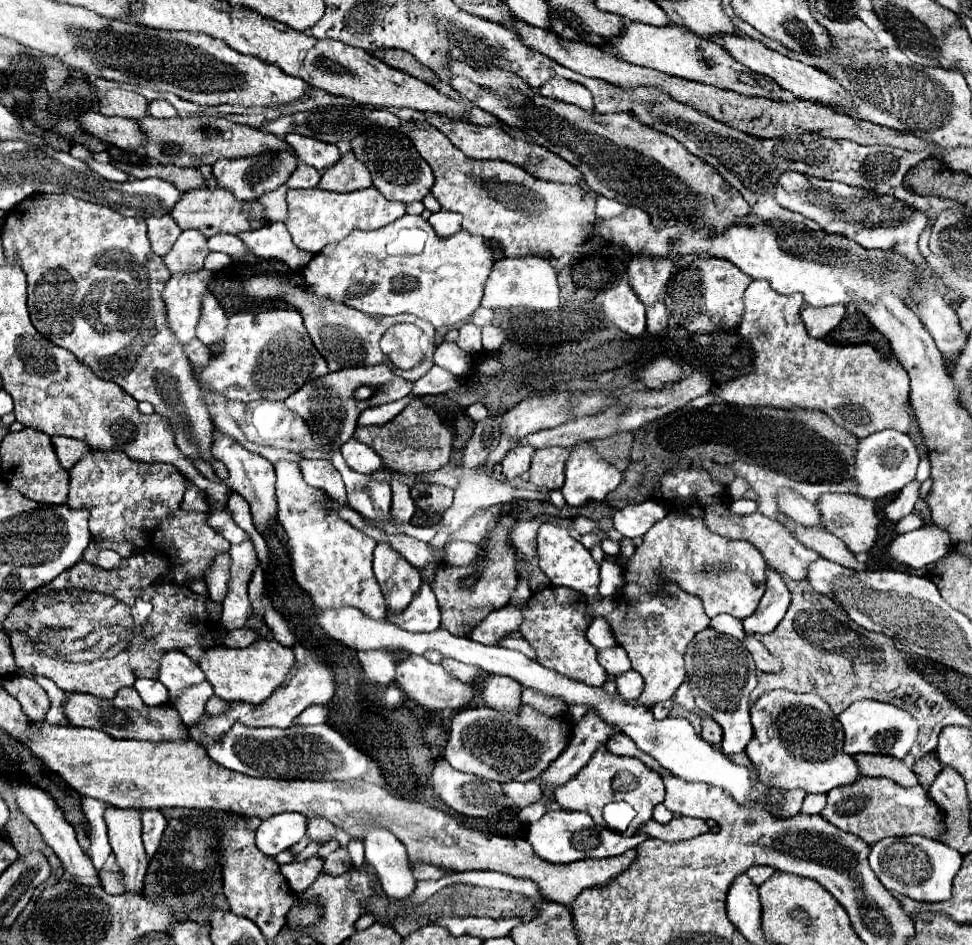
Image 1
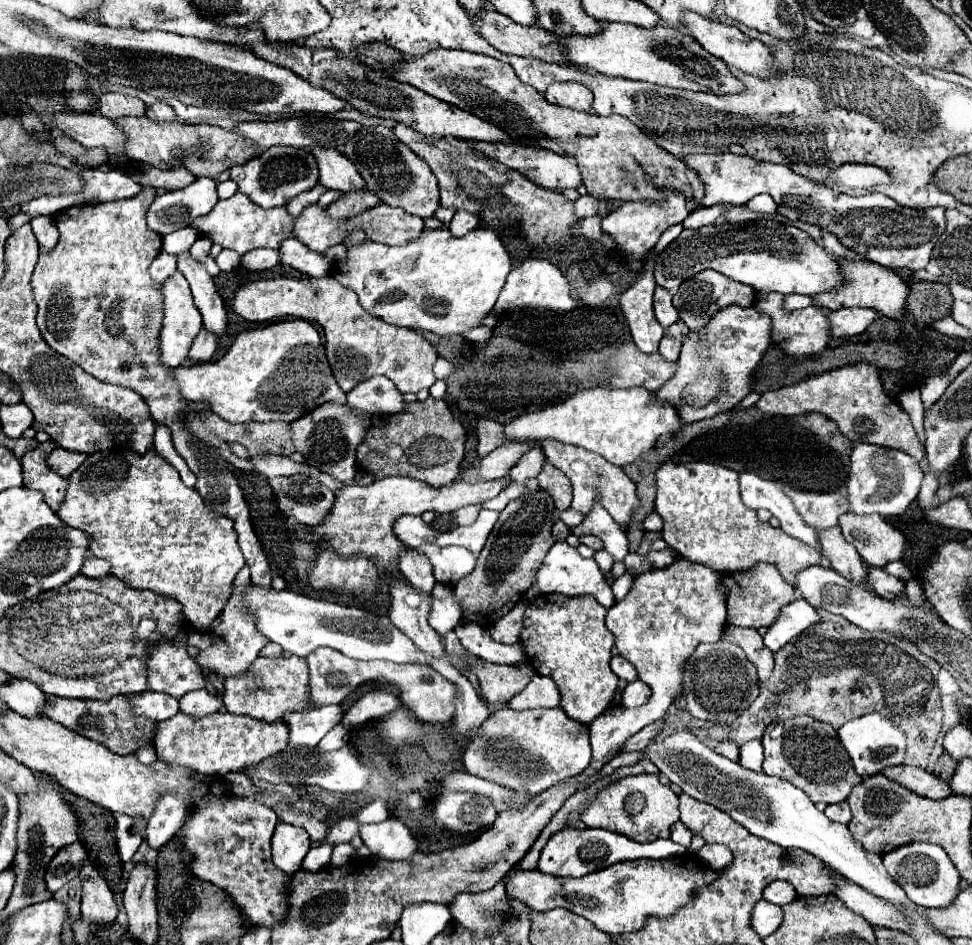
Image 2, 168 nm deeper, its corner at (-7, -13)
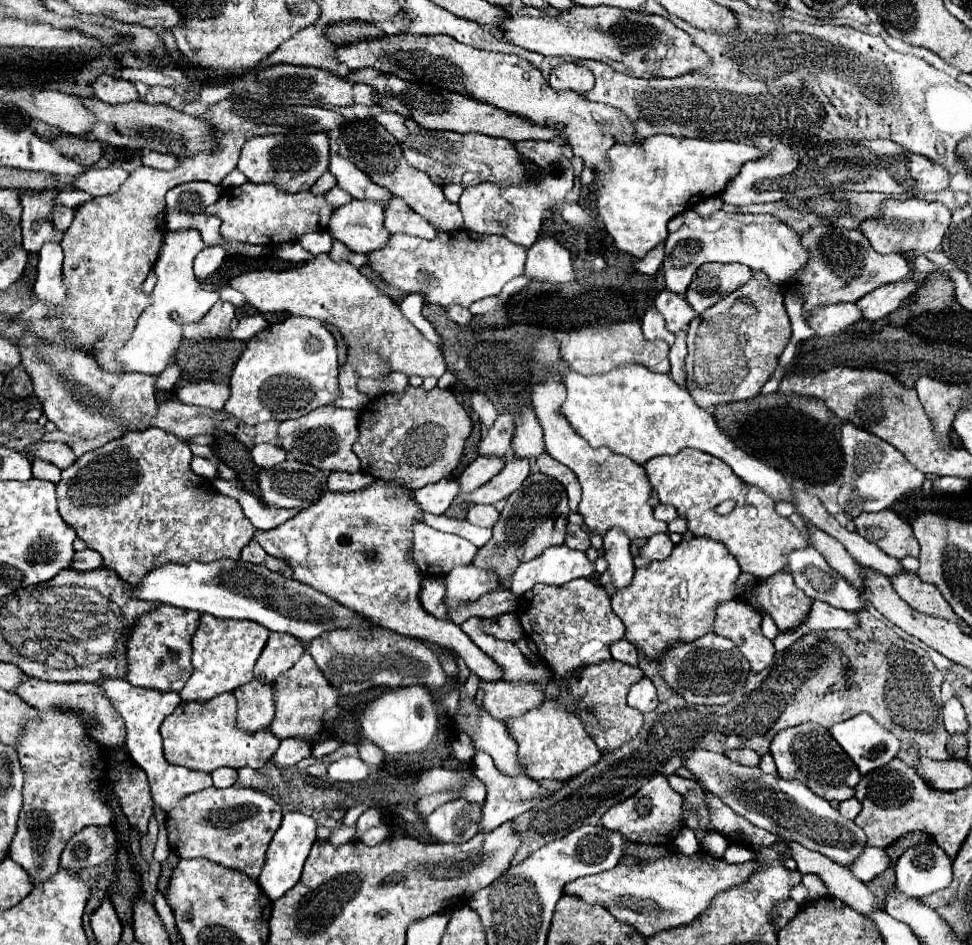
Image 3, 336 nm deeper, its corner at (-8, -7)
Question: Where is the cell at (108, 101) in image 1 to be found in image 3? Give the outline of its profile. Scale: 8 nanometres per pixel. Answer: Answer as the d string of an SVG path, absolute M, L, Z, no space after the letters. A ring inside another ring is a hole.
M101 75L95 83L95 97L109 103L109 105L119 105L119 103L129 103L129 101L137 101L137 89L131 81L123 81L123 79L115 79L109 75Z

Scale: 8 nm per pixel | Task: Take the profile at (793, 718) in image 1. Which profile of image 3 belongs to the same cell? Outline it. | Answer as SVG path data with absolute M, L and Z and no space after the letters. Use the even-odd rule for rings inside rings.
M801 723L779 731L771 741L771 757L775 759L777 771L785 779L799 779L809 785L815 795L831 801L845 801L855 795L855 785L861 779L855 763L845 755L839 743L829 735L829 729L815 723Z

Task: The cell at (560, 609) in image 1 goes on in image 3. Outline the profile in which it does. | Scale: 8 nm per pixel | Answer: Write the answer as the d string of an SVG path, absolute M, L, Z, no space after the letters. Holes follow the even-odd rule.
M573 579L573 581L569 581L567 585L561 585L561 587L535 585L529 593L523 595L523 599L527 599L527 601L525 601L525 605L519 613L519 621L523 625L525 637L531 639L537 645L537 651L539 651L537 655L553 671L559 685L565 685L567 675L573 673L573 671L579 671L581 667L611 661L609 647L613 645L613 641L623 639L623 635L625 635L623 621L611 611L607 591L601 585L593 583L591 579Z

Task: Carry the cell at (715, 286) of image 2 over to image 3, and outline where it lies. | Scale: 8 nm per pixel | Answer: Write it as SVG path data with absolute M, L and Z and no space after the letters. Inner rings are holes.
M705 263L693 275L685 299L695 313L703 313L725 295L743 287L751 279L751 275L753 271L739 263Z

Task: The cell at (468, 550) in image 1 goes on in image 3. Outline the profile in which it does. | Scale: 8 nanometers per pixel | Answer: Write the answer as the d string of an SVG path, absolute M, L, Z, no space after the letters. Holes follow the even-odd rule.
M425 523L413 527L413 561L425 577L445 577L457 565L469 565L477 547L463 537L441 533Z

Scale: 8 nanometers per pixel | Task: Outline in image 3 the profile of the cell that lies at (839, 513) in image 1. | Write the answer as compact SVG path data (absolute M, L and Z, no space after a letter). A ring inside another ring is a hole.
M889 509L879 513L861 513L853 519L853 523L863 539L867 539L869 543L877 543L881 551L893 555L895 559L919 555L919 543L913 535L911 525Z

